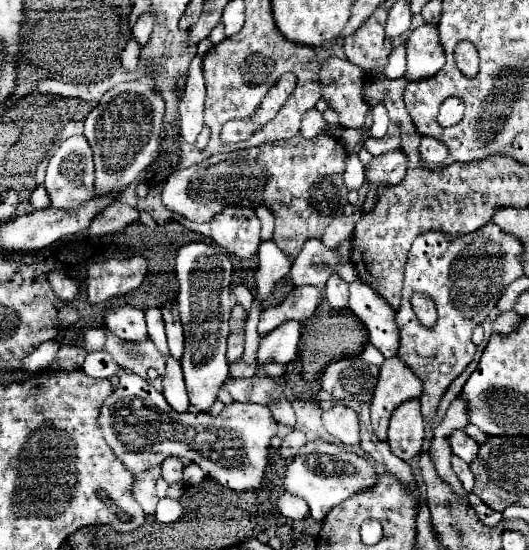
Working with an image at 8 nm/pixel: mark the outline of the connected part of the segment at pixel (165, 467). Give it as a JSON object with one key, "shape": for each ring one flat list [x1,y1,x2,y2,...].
{"shape":[[168,457,160,465,160,477,166,483,178,483,182,479,182,469,184,469,184,465,182,465,182,461,178,457]]}

